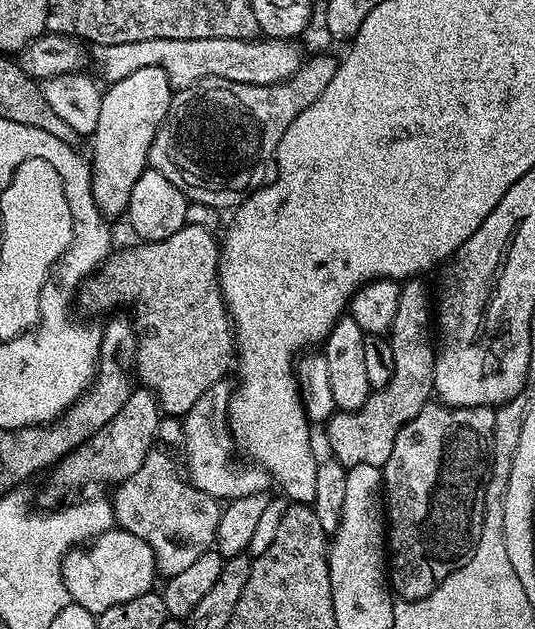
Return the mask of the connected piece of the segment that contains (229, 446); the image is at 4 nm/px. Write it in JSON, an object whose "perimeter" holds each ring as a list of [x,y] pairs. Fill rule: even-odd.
{"perimeter":[[[223,379],[208,387],[208,391],[204,391],[204,395],[200,395],[200,399],[192,403],[186,416],[181,418],[181,436],[186,437],[184,469],[190,484],[207,493],[209,497],[219,498],[226,503],[240,499],[241,496],[266,493],[269,485],[272,485],[270,474],[261,465],[257,463],[237,465],[234,462],[236,446],[230,433],[232,385],[228,382],[229,380]]]}

